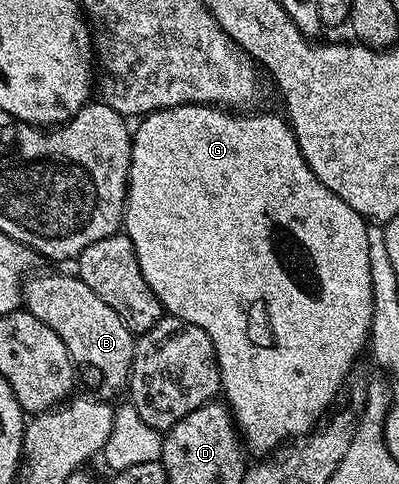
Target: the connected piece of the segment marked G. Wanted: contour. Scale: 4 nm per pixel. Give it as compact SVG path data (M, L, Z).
M182 104L176 108L163 108L160 112L150 112L148 116L142 117L136 123L139 125L134 125L131 137L131 169L127 179L127 206L123 213L122 227L125 229L125 235L133 242L133 250L137 254L141 274L145 274L145 282L149 282L149 290L153 290L153 294L157 294L157 298L163 304L164 313L181 318L193 326L201 326L201 330L205 330L209 334L219 363L221 396L231 410L231 416L235 420L235 427L242 443L245 445L246 451L248 453L264 452L264 454L267 454L300 436L307 435L328 415L327 407L334 402L335 395L342 390L343 383L346 382L347 375L350 374L351 367L355 364L355 359L362 352L364 355L365 349L368 347L371 334L371 319L373 318L373 278L369 274L369 238L367 237L369 224L361 214L357 214L357 210L353 210L353 206L349 206L349 202L341 202L341 198L337 198L337 194L333 194L333 190L329 190L315 177L313 170L305 162L305 158L301 154L299 142L295 138L295 131L291 129L291 125L286 119L281 116L280 118L277 116L230 116L227 112L230 111L210 104Z

